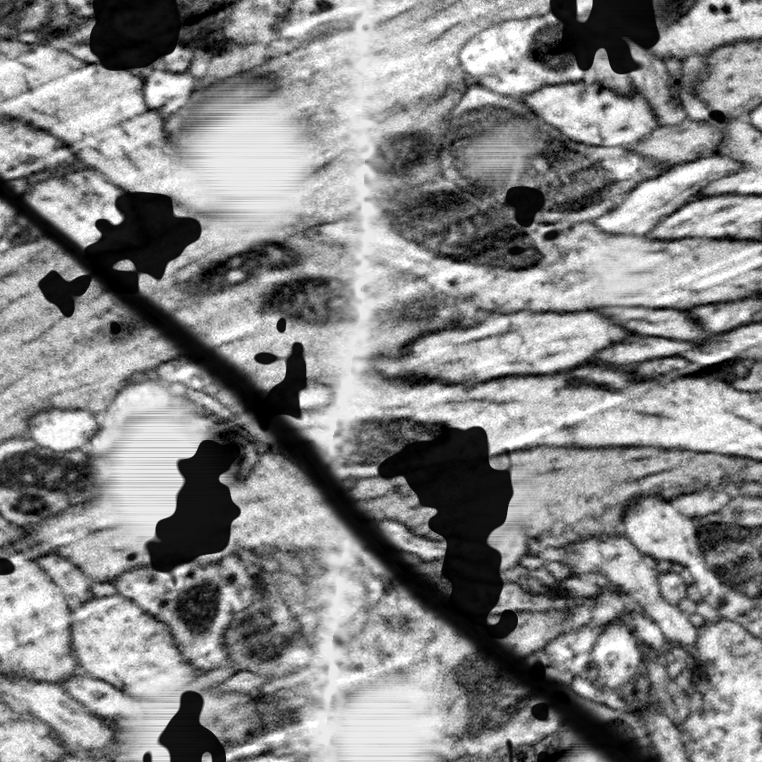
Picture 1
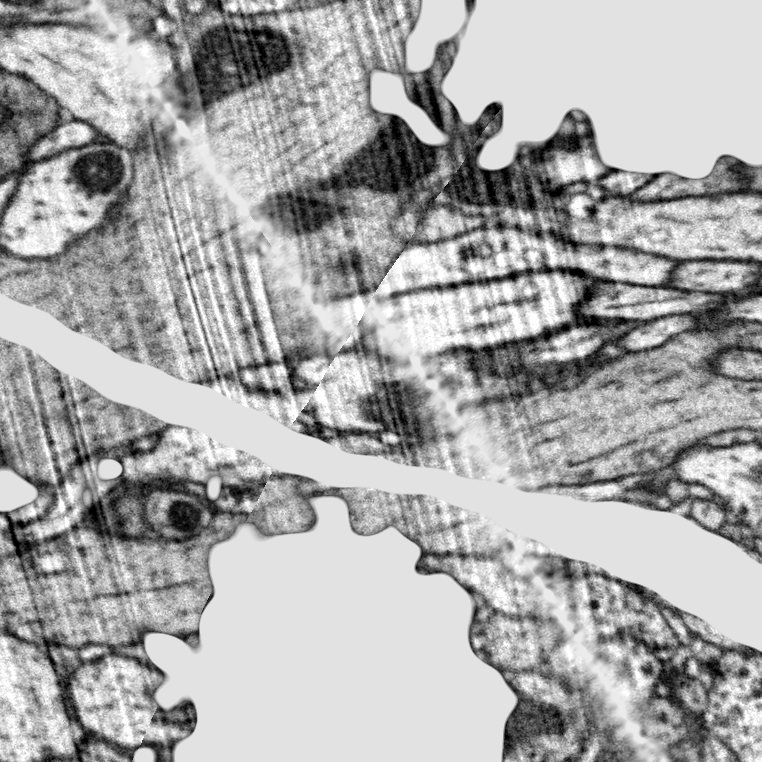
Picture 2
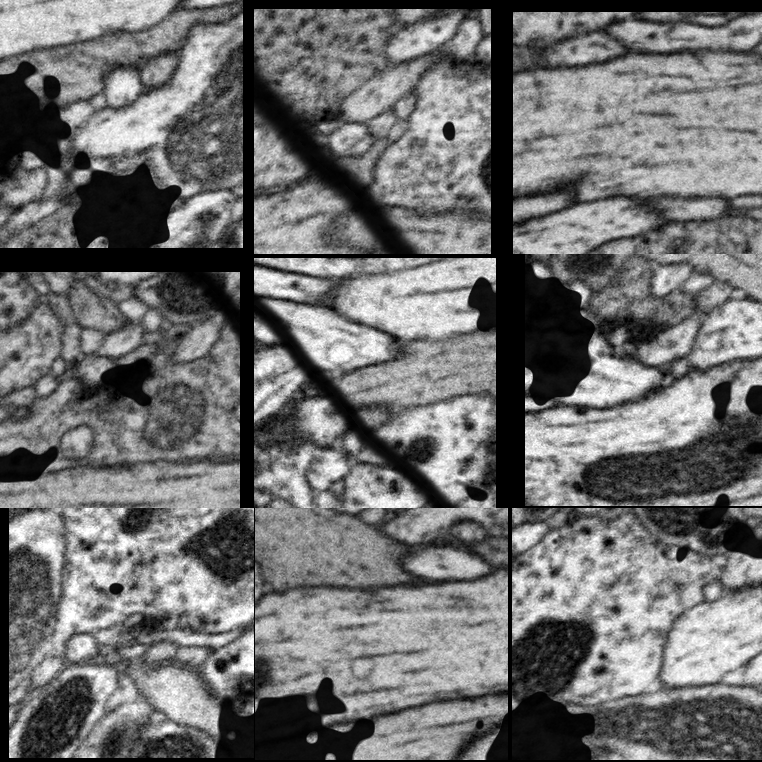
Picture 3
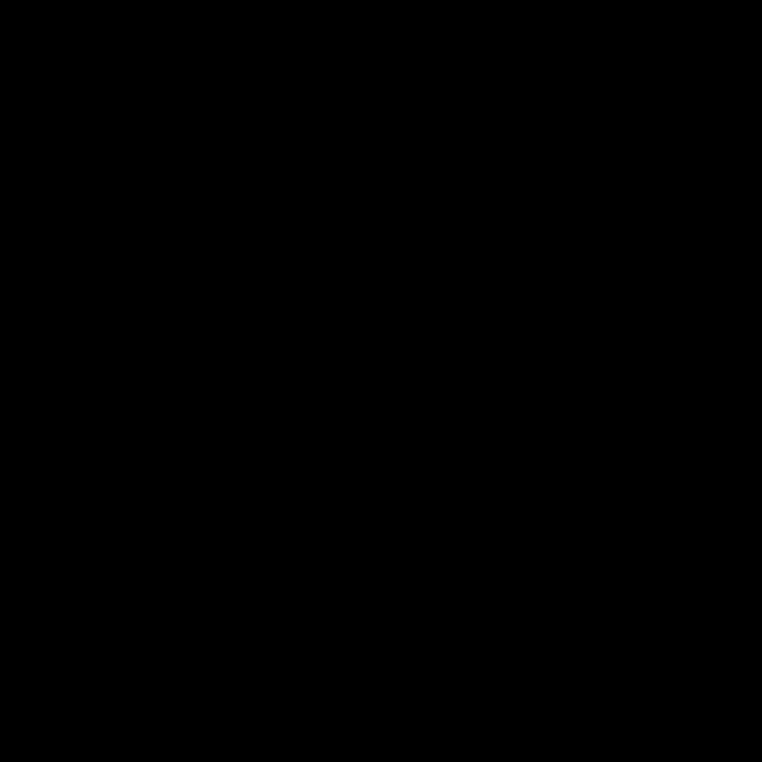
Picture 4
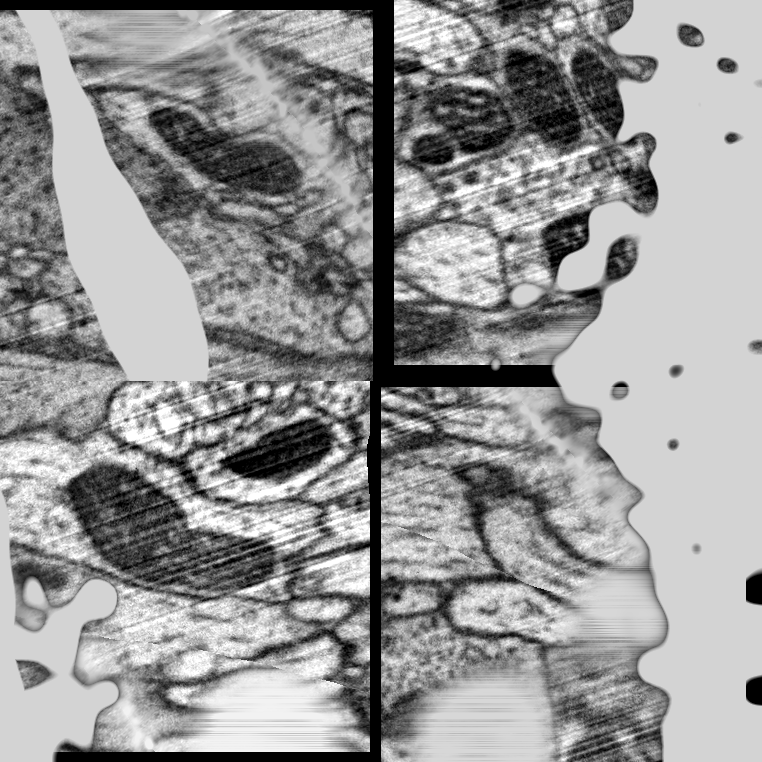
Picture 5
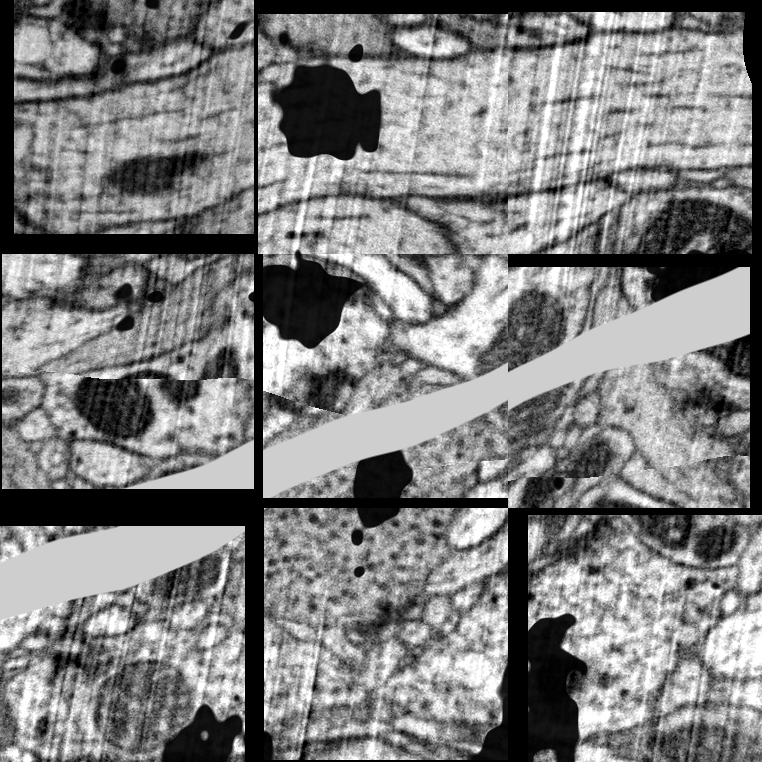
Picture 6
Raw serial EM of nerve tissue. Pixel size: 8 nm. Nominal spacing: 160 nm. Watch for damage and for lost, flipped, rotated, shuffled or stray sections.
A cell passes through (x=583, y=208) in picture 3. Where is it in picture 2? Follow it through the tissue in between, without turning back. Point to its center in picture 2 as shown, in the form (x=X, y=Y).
(x=57, y=201)

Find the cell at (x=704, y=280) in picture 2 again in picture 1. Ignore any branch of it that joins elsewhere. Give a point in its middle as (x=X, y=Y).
(x=717, y=318)

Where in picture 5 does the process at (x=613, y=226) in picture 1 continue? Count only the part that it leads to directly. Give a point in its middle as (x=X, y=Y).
(x=351, y=524)

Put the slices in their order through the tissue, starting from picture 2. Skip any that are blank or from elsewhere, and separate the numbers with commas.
2, 1, 5, 3, 6

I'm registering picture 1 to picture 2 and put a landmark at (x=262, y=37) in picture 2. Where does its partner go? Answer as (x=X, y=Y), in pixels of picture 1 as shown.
(x=263, y=67)

